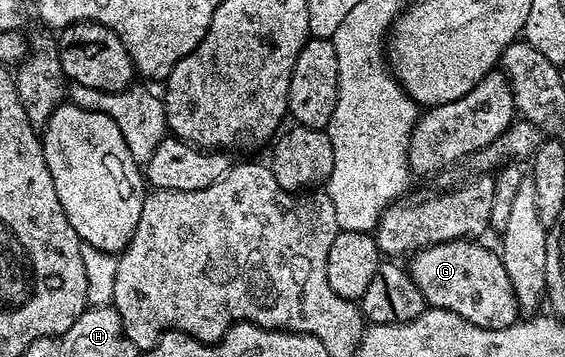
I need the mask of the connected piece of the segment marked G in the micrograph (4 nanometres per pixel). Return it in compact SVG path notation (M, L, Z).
M457 239L419 249L410 257L412 278L431 308L454 311L454 315L462 315L462 319L470 319L470 323L478 323L478 327L510 327L518 320L510 275L506 275L506 267L502 267L499 252L492 250L491 253L480 243L476 239Z

